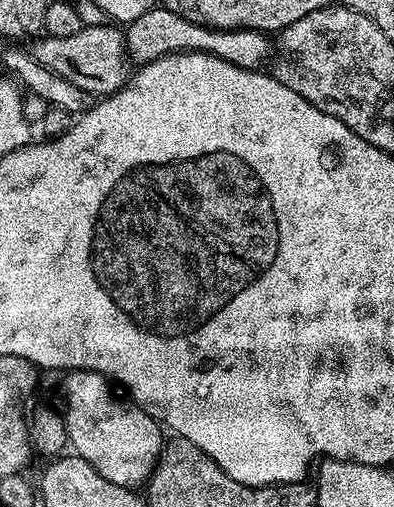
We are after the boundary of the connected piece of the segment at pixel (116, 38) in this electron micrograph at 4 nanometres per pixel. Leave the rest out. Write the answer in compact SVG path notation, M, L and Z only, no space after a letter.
M82 26L80 33L72 33L70 37L52 37L43 34L35 38L33 43L32 54L36 61L40 61L40 65L64 77L65 81L70 81L73 85L88 90L95 97L113 95L126 84L128 78L126 36L117 26Z

